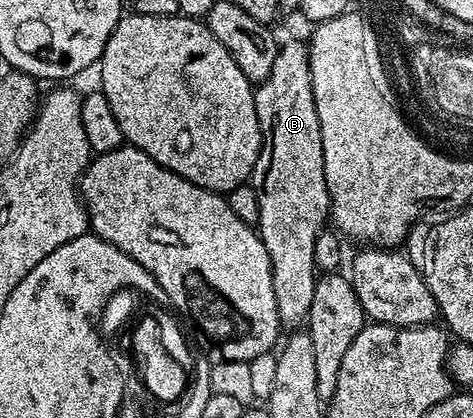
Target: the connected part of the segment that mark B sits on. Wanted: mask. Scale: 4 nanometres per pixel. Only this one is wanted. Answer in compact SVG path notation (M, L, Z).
M284 42L282 46L280 46L279 52L277 53L277 61L273 61L273 71L269 73L269 77L265 77L263 83L255 87L255 108L257 109L257 121L261 125L261 133L263 134L263 148L259 151L255 171L250 178L250 182L257 185L257 190L259 192L259 221L257 230L261 241L265 245L265 253L269 253L269 265L273 271L273 293L277 297L279 326L283 329L299 329L306 324L307 314L313 305L313 289L315 288L315 280L317 278L317 268L313 261L313 245L317 241L317 237L325 230L325 224L328 222L331 213L331 198L329 197L329 189L325 185L325 165L323 164L323 150L321 149L321 133L323 132L323 127L319 124L317 105L313 101L309 47L306 42Z

